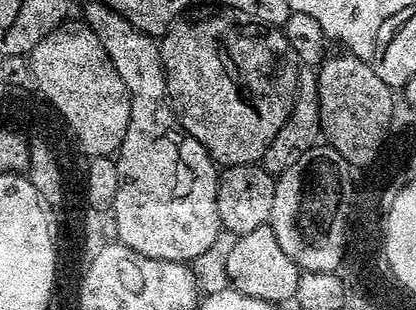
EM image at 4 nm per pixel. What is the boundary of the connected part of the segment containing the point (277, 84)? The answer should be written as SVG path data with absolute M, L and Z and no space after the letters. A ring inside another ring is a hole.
M206 17L203 21L186 20L174 21L170 28L160 37L162 70L166 76L166 96L171 109L174 111L174 116L178 119L178 124L182 127L183 134L191 142L197 143L201 148L205 149L206 154L210 156L210 160L214 162L215 166L253 165L261 162L264 151L268 151L268 143L272 143L272 139L276 139L276 131L280 131L280 127L284 127L284 123L290 118L290 113L294 109L295 101L300 96L300 86L298 84L300 62L296 51L290 46L285 35L278 35L278 37L250 37L249 31L242 29L239 31L238 37L214 37L214 21L212 18Z

